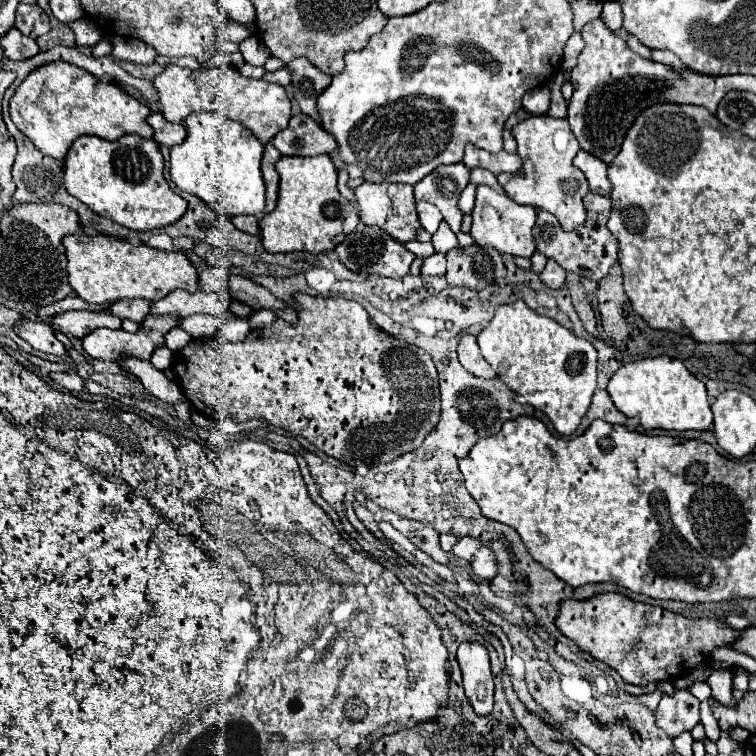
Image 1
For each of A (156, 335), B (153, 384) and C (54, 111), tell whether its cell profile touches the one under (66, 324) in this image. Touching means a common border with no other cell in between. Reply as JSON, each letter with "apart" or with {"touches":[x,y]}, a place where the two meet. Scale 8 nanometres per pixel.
{"A":{"touches":[101,327]},"B":"apart","C":"apart"}

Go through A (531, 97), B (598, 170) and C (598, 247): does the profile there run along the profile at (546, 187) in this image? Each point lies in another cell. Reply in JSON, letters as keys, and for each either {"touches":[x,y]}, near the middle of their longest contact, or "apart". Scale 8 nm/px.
{"A":{"touches":[537,114]},"B":{"touches":[580,170]},"C":{"touches":[559,222]}}

